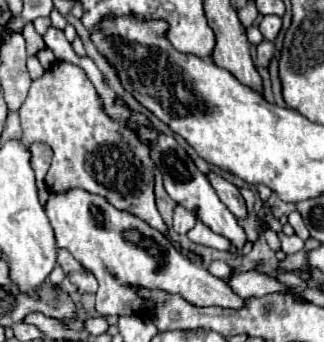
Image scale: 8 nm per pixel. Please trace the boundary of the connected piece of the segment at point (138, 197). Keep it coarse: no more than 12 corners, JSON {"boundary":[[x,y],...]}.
{"boundary":[[62,61],[18,115],[54,151],[52,193],[84,189],[168,237],[150,147]]}

